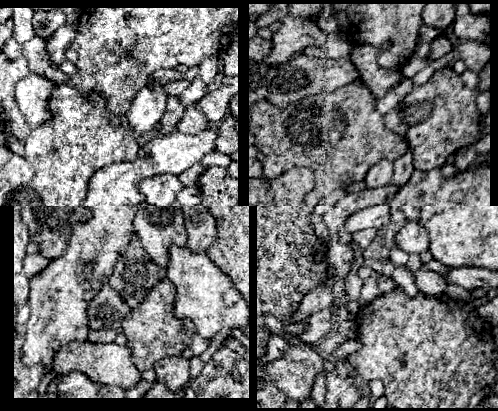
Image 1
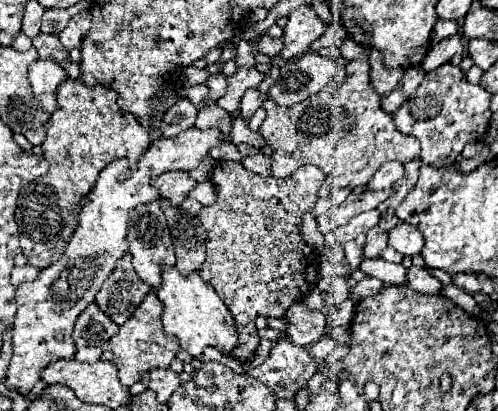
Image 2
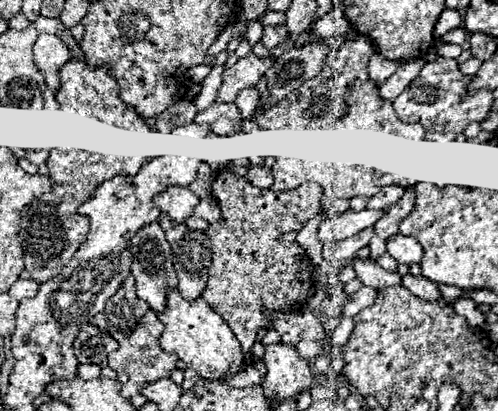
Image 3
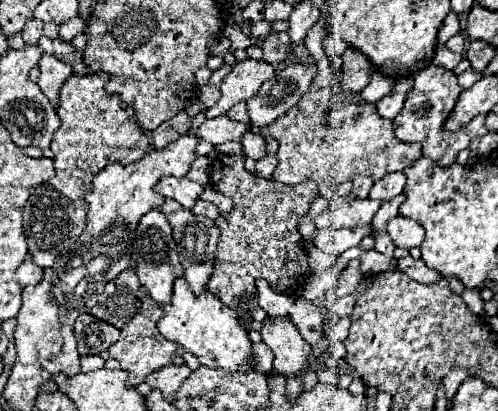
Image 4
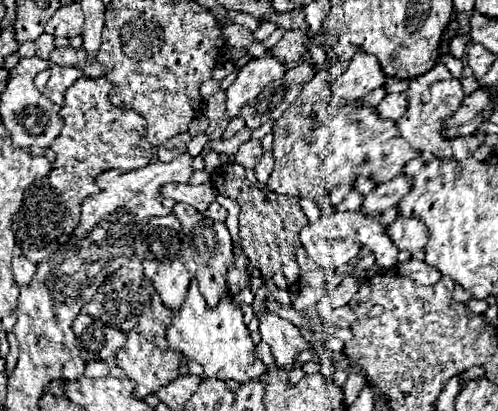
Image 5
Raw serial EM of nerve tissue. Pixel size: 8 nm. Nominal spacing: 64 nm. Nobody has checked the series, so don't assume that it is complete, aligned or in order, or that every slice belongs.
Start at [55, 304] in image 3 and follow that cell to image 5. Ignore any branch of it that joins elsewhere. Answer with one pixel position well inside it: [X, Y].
[46, 341]

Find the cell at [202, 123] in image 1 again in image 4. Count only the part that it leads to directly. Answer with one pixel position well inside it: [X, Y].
[218, 131]

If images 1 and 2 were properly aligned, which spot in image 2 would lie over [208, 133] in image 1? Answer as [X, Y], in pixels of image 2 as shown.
[220, 126]

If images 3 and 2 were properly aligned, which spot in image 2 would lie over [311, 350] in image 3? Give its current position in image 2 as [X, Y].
[312, 336]

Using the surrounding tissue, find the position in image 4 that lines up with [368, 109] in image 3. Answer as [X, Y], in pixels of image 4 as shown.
[367, 125]

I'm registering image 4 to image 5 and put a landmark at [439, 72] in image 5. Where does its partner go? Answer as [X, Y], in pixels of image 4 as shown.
[436, 70]

